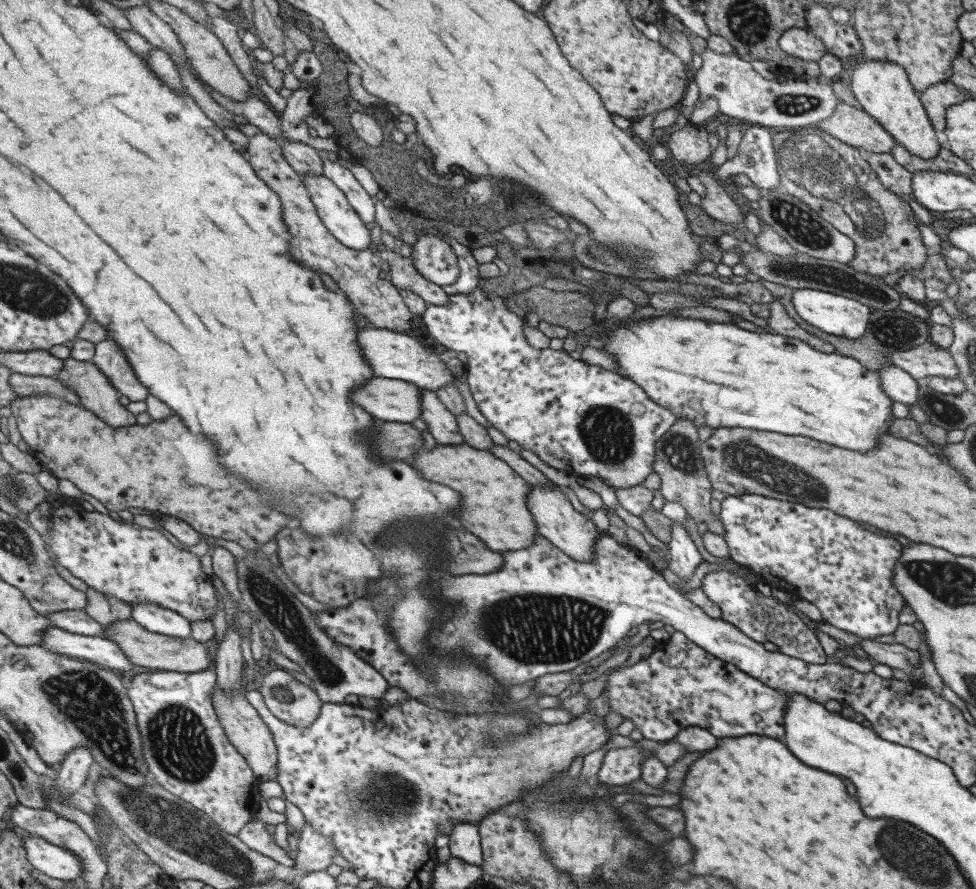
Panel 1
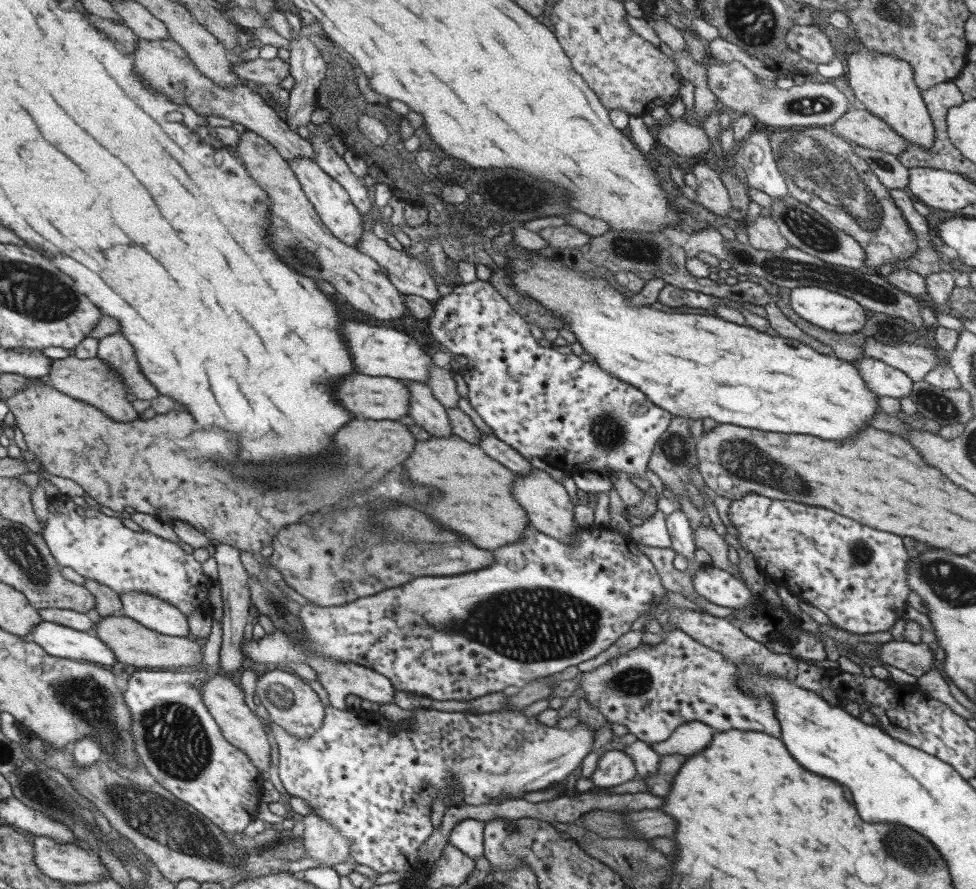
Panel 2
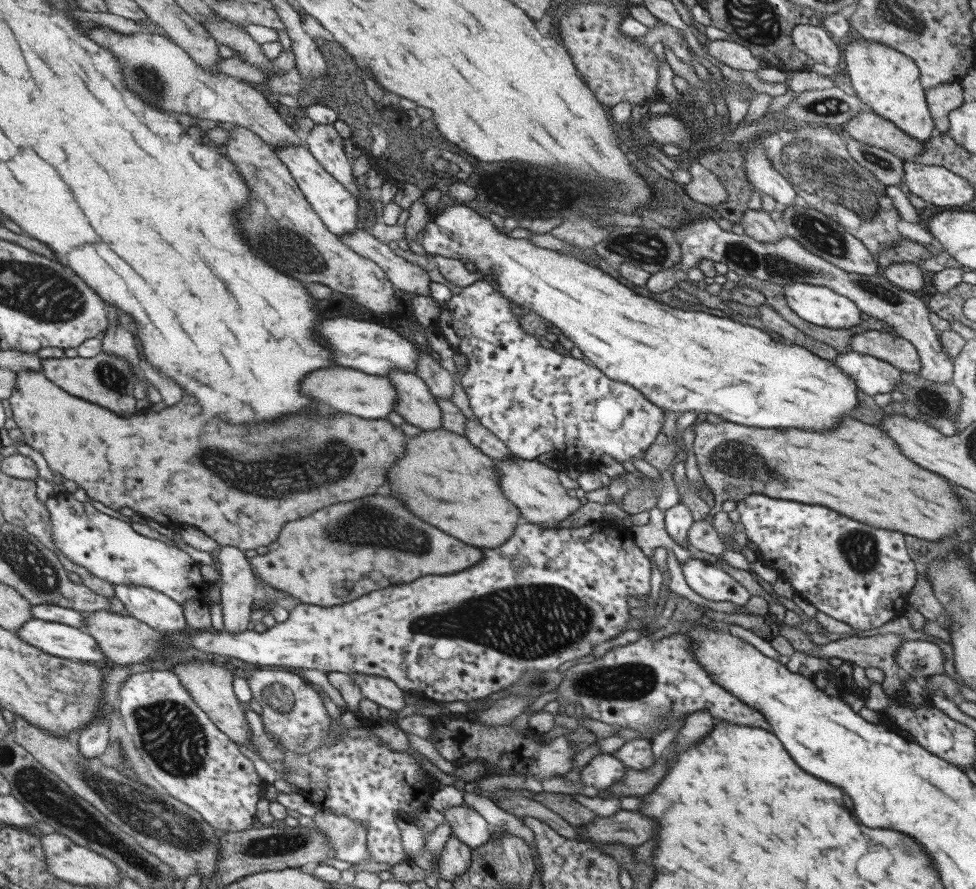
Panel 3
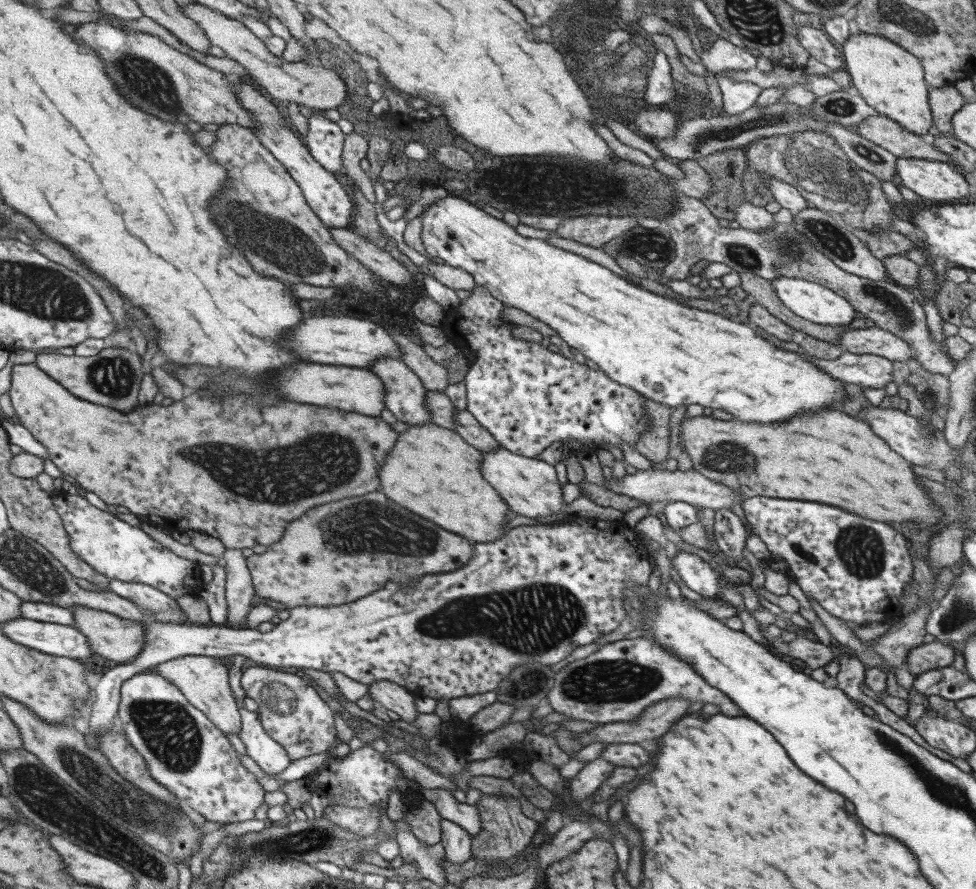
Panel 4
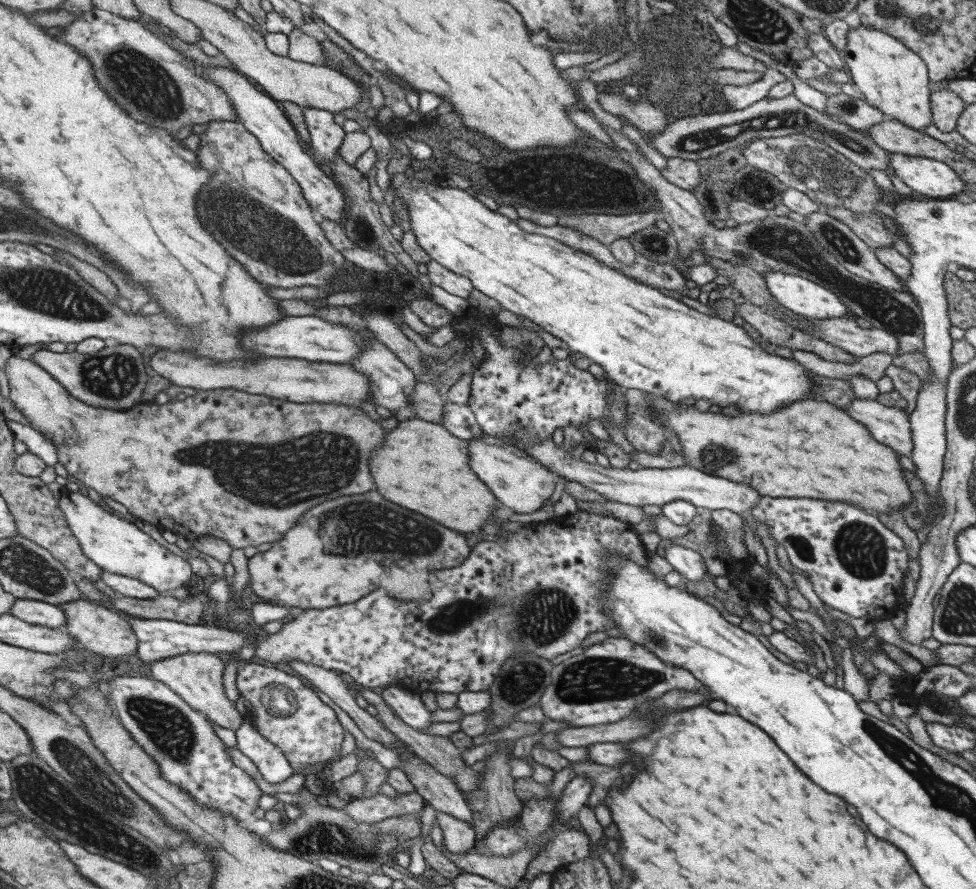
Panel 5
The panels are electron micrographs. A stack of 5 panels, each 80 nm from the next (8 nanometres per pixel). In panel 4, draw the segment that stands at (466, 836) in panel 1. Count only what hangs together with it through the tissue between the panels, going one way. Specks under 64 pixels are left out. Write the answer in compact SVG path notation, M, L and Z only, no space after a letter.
M445 788L421 789L421 797L427 800L437 810L440 819L449 820L465 830L471 840L481 830L481 819L479 812L473 805L461 804L453 799L450 790Z

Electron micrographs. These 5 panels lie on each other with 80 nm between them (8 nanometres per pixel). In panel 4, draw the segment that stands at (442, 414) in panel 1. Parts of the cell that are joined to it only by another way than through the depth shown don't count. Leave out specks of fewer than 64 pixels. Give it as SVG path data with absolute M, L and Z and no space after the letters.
M391 358L375 360L368 368L383 383L383 406L399 422L420 425L430 422L430 414L424 407L425 388L401 361Z

